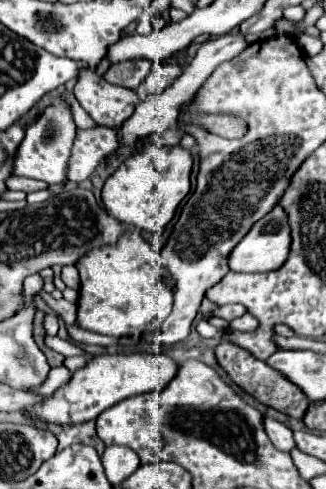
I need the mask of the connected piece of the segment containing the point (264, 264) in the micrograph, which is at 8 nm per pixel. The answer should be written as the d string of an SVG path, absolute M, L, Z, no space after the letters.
M274 206L274 210L270 214L266 214L262 220L258 220L252 226L252 230L240 240L238 248L234 248L234 252L230 252L228 268L234 270L234 272L278 270L286 262L288 250L290 250L290 226L288 226L288 220L286 220L286 212L280 206Z

